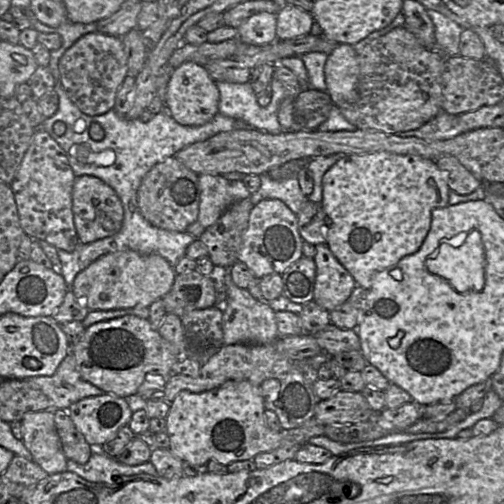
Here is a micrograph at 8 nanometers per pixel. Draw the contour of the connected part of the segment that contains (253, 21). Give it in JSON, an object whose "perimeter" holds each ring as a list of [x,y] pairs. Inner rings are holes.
{"perimeter":[[[269,12],[254,14],[237,28],[237,37],[245,44],[256,46],[274,43],[277,40],[276,23],[275,14]]]}

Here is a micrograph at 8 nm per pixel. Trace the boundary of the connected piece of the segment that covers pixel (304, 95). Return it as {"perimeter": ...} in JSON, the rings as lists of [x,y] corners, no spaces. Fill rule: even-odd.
{"perimeter":[[[302,90],[294,99],[294,117],[300,131],[315,131],[327,120],[333,105],[327,91]]]}

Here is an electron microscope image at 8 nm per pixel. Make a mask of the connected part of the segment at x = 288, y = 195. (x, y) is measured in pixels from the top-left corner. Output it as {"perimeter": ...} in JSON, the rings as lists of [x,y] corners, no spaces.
{"perimeter":[[[263,173],[260,174],[260,180],[259,189],[249,196],[253,205],[264,199],[278,199],[297,215],[308,200],[307,196],[302,193],[296,177],[274,180],[267,173]]]}

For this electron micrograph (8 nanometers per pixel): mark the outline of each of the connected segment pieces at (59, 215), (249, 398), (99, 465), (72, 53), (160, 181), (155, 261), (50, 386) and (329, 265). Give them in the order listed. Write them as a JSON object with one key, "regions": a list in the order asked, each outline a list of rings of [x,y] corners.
{"regions":[[[[36,128],[12,183],[19,222],[24,233],[35,241],[45,241],[57,250],[72,252],[79,243],[72,213],[75,175],[67,154],[42,128]]],[[[230,380],[223,385],[200,393],[181,391],[170,403],[166,416],[169,450],[183,462],[206,466],[210,461],[229,465],[252,460],[256,455],[272,451],[286,443],[302,442],[301,436],[274,432],[266,425],[260,386],[248,380]]],[[[95,449],[85,464],[67,460],[66,471],[75,473],[93,483],[113,483],[122,478],[139,474],[158,476],[155,467],[150,461],[128,466],[120,463],[116,458],[102,453],[99,449]]],[[[100,32],[79,38],[59,60],[60,82],[69,100],[88,116],[113,109],[119,87],[127,76],[127,60],[120,37]]],[[[174,156],[155,164],[144,176],[137,191],[138,208],[145,220],[155,227],[186,232],[199,213],[199,184],[196,173]]],[[[132,250],[105,254],[81,271],[72,283],[72,292],[90,311],[149,307],[171,289],[176,272],[159,254],[140,254]]],[[[71,352],[60,363],[52,376],[26,378],[28,385],[43,392],[51,401],[52,409],[67,410],[78,401],[104,394],[102,390],[83,380]]],[[[327,244],[315,246],[316,277],[313,300],[327,311],[342,305],[356,287],[348,270],[333,255]]]]}

